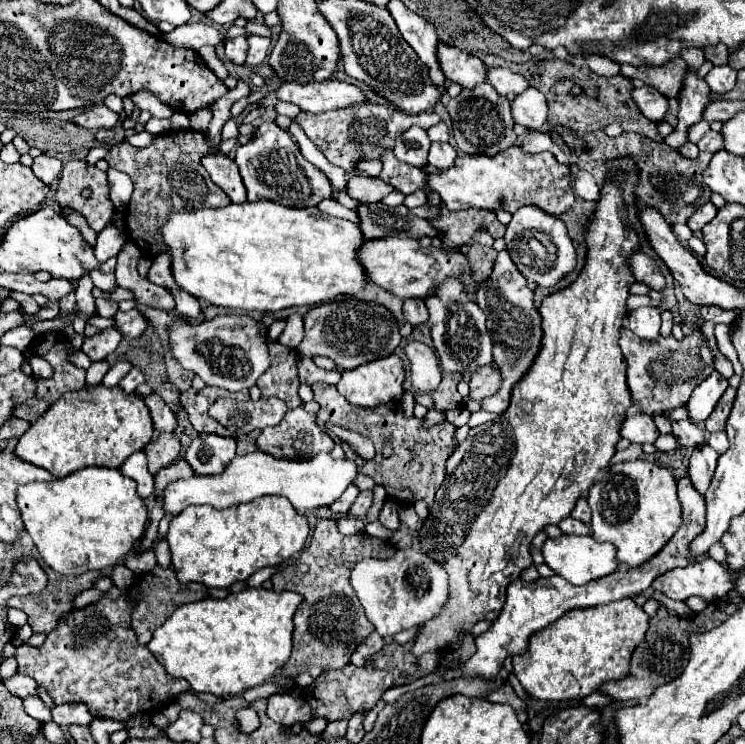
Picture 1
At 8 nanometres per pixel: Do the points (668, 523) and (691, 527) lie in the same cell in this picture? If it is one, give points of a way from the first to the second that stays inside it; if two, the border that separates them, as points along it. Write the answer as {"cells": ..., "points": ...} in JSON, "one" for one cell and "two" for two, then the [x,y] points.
{"cells":"two","points":[[661,550],[664,549],[664,546],[671,540],[671,537],[673,537],[673,535],[677,533],[682,523],[682,507],[678,497]]}

